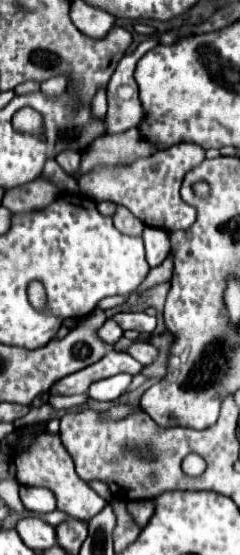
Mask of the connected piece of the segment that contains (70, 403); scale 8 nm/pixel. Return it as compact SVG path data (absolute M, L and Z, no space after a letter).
M51 396L49 404L53 408L77 408L83 406L87 400L87 396Z

